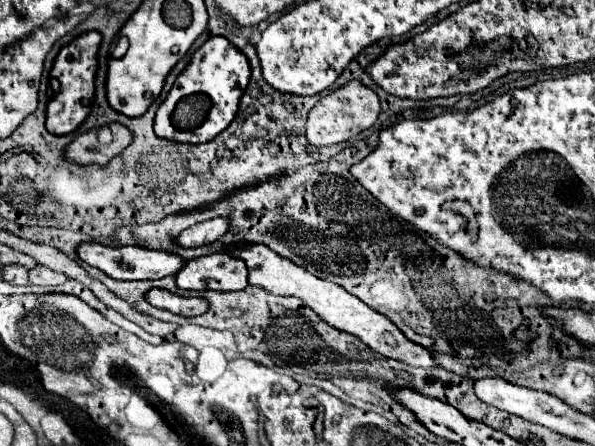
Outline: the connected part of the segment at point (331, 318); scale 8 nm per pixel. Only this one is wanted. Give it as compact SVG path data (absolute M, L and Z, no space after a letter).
M251 245L243 249L235 249L235 257L241 257L249 269L249 283L259 285L275 295L295 295L303 299L323 321L333 325L335 329L341 329L345 333L355 335L361 339L369 349L375 353L381 353L385 357L397 359L401 363L413 365L413 367L435 367L435 357L429 349L423 349L419 343L409 341L403 331L385 315L377 313L369 305L365 305L355 295L347 293L341 285L335 285L331 281L323 281L303 269L301 265L295 265L293 261L287 261L285 257L279 257L275 251L267 249L267 245Z

